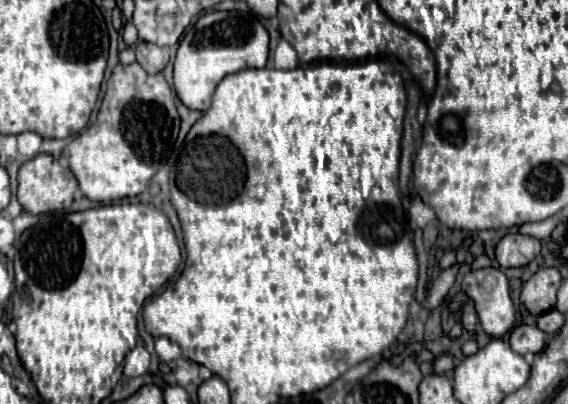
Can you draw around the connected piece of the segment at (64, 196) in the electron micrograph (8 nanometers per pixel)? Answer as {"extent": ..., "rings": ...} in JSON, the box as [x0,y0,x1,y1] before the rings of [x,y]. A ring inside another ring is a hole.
{"extent":[18,154,78,214],"rings":[[[38,154],[26,164],[22,164],[18,172],[18,202],[24,210],[32,214],[44,214],[54,210],[68,210],[72,204],[72,196],[78,190],[78,180],[58,158],[50,154]]]}

